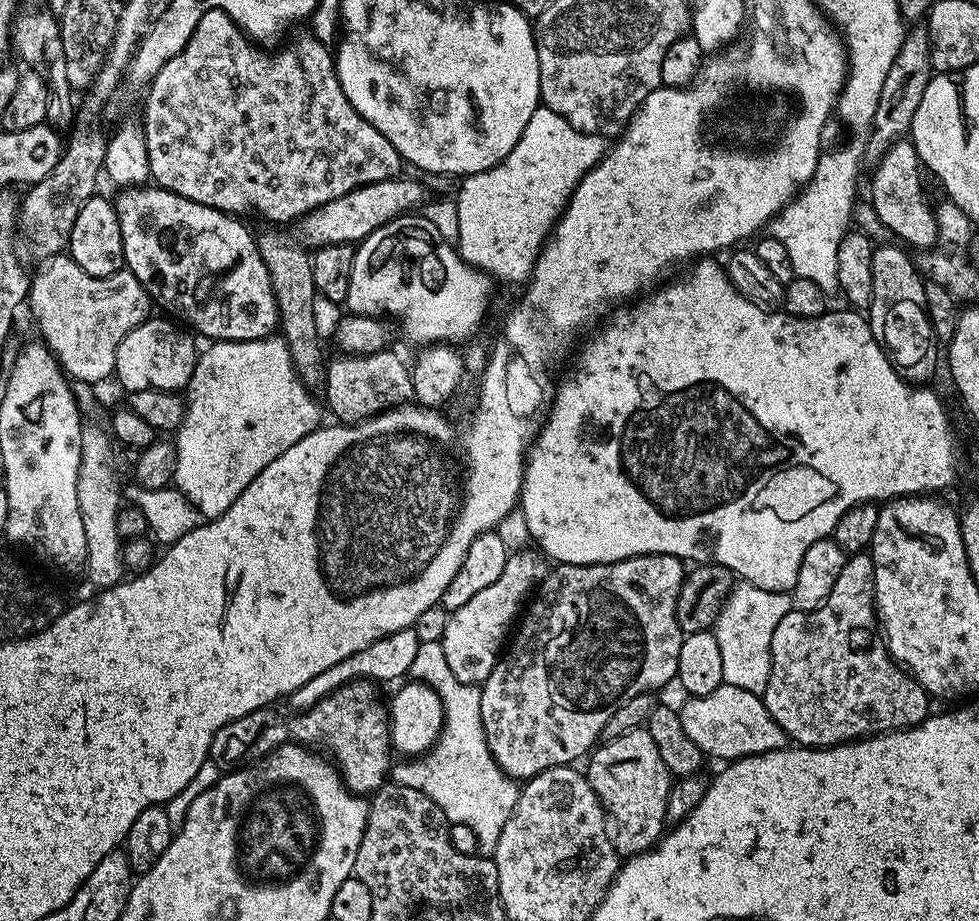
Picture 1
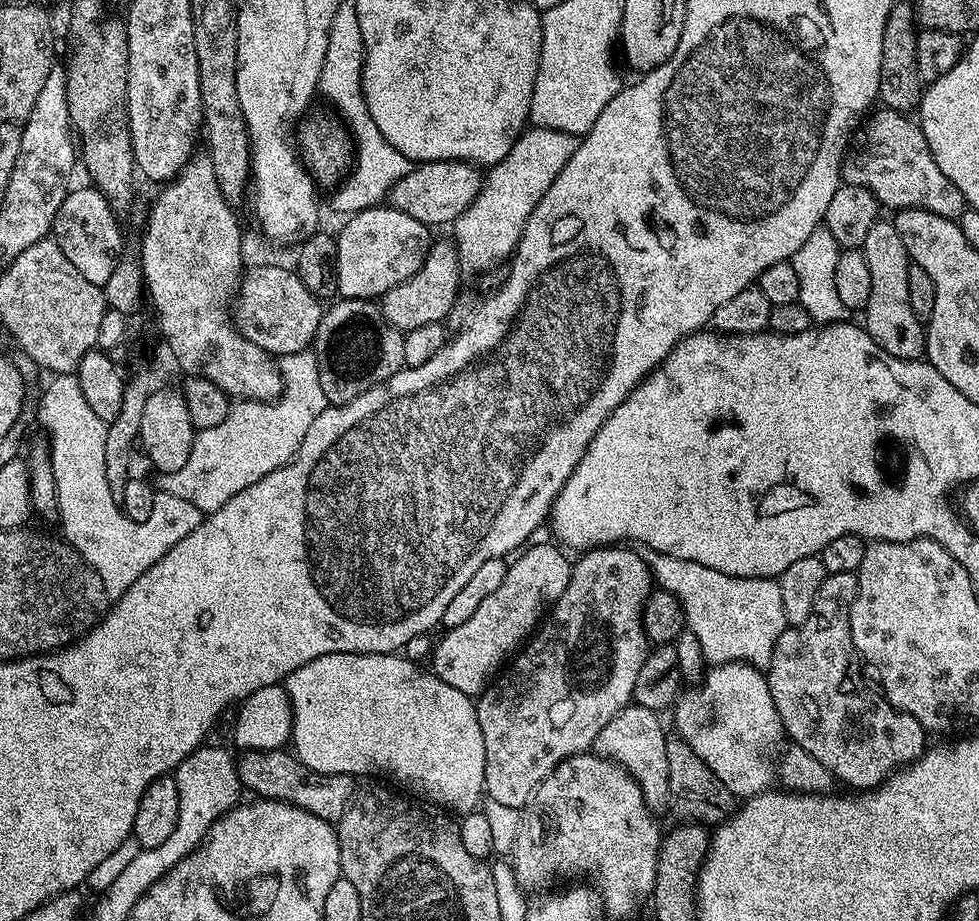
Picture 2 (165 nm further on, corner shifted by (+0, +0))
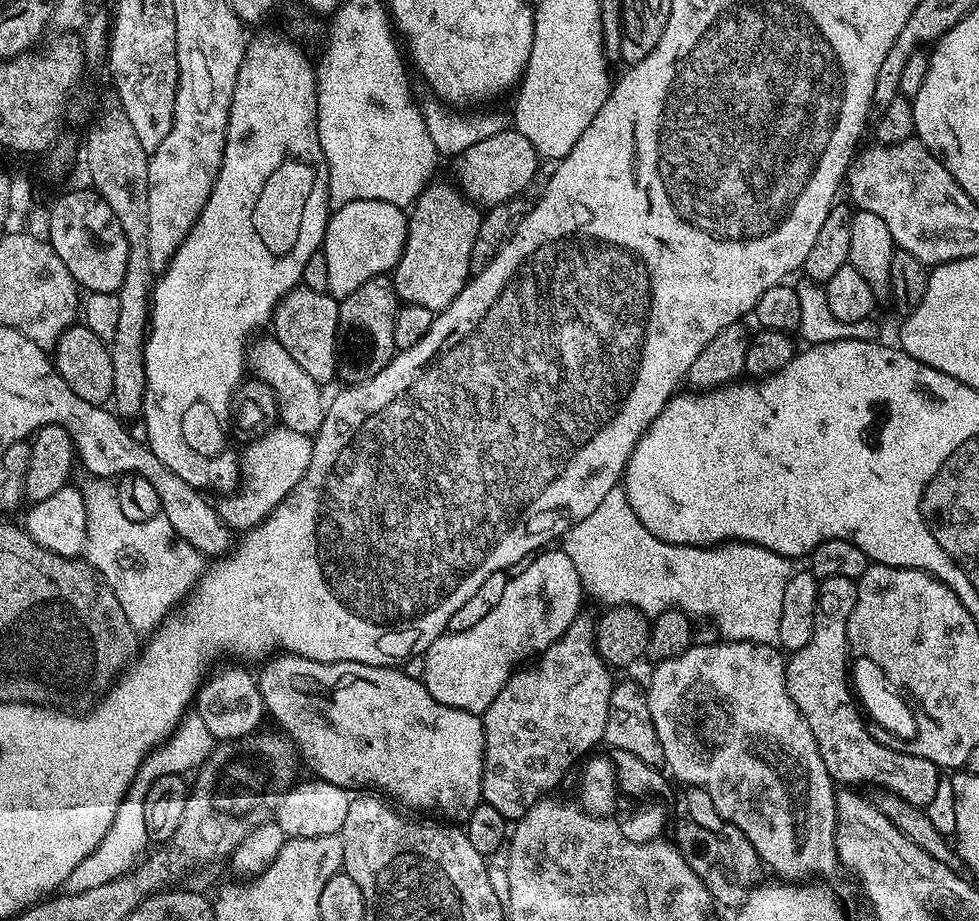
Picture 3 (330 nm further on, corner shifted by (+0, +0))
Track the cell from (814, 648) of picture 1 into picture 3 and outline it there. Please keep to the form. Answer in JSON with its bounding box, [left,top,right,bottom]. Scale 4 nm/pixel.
[784,574,941,809]

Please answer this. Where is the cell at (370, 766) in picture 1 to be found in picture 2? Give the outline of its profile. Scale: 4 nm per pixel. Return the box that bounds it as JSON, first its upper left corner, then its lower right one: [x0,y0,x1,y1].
[235,748,353,822]

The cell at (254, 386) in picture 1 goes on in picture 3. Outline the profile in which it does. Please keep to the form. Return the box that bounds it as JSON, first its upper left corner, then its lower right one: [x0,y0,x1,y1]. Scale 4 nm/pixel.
[218,426,312,530]

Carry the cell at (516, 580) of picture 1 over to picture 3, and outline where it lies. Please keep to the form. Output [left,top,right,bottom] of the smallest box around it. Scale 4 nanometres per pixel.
[422,550,586,714]

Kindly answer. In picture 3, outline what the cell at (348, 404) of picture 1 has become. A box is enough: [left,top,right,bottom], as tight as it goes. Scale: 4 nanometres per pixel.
[336,274,398,385]

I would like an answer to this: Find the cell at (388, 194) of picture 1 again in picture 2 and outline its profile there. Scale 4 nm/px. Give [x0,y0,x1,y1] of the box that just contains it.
[387,160,482,226]

